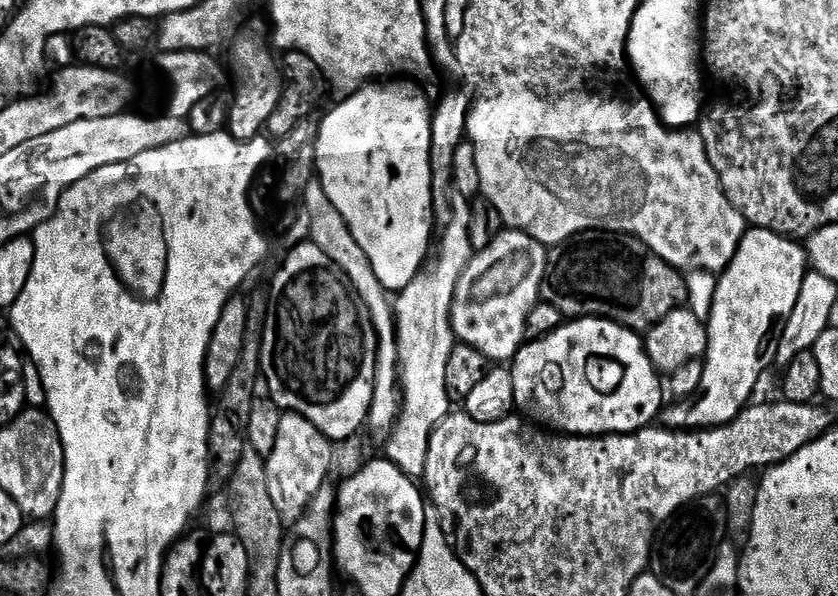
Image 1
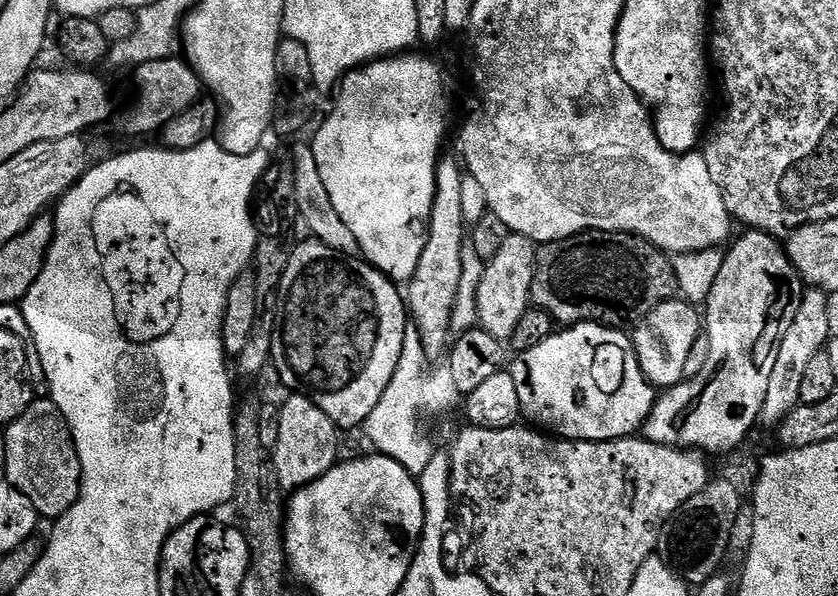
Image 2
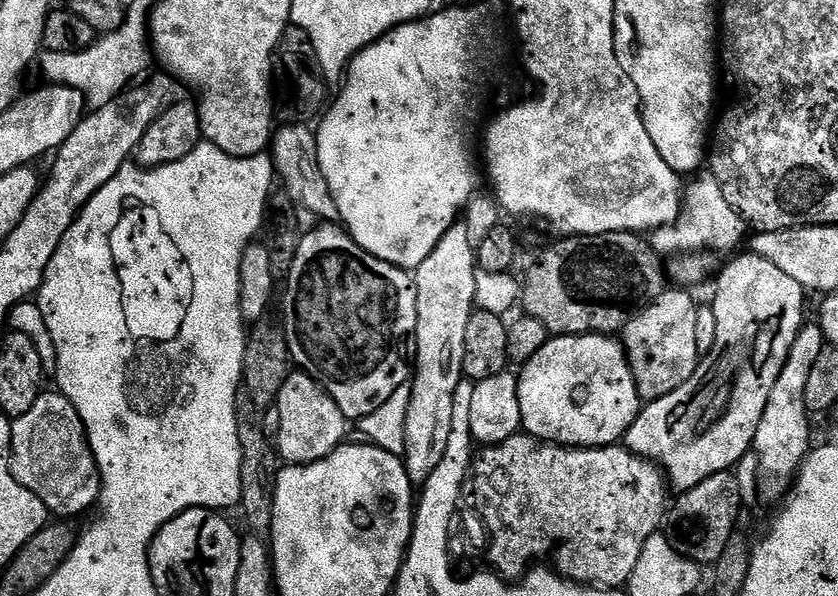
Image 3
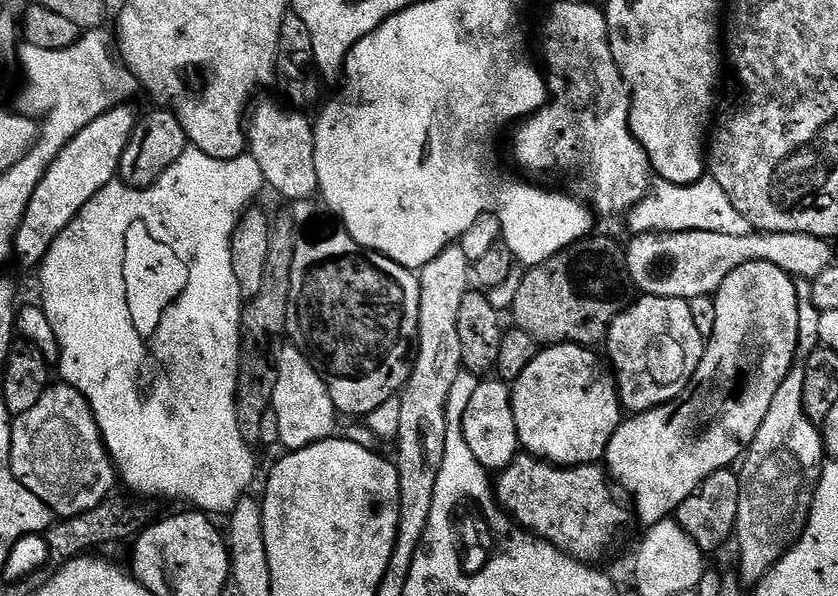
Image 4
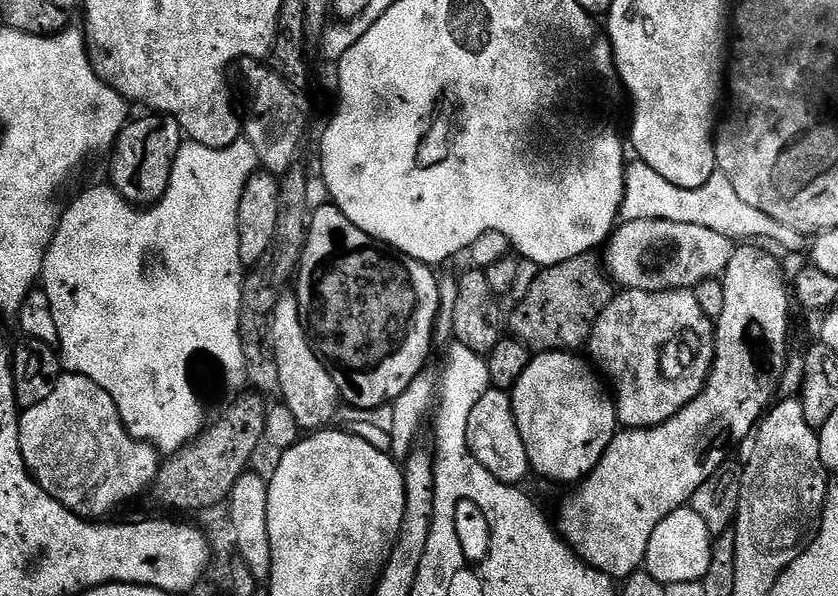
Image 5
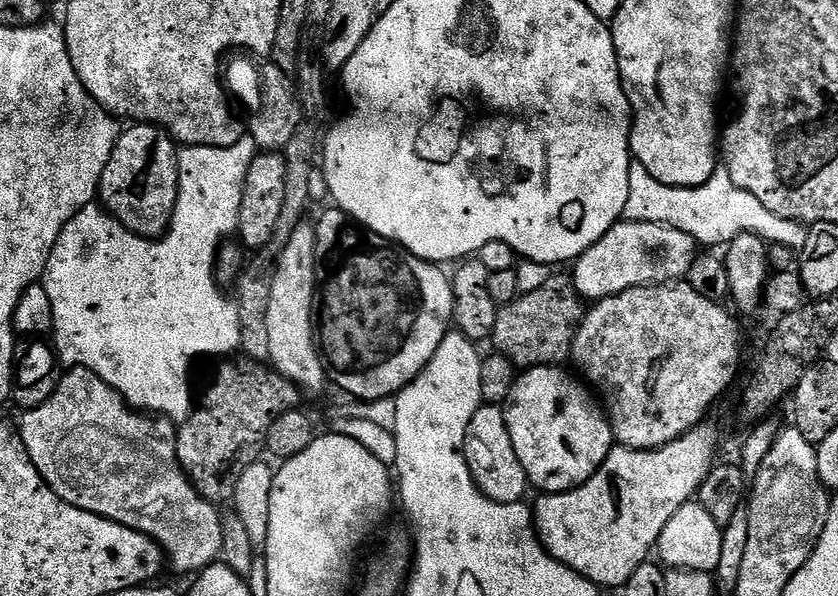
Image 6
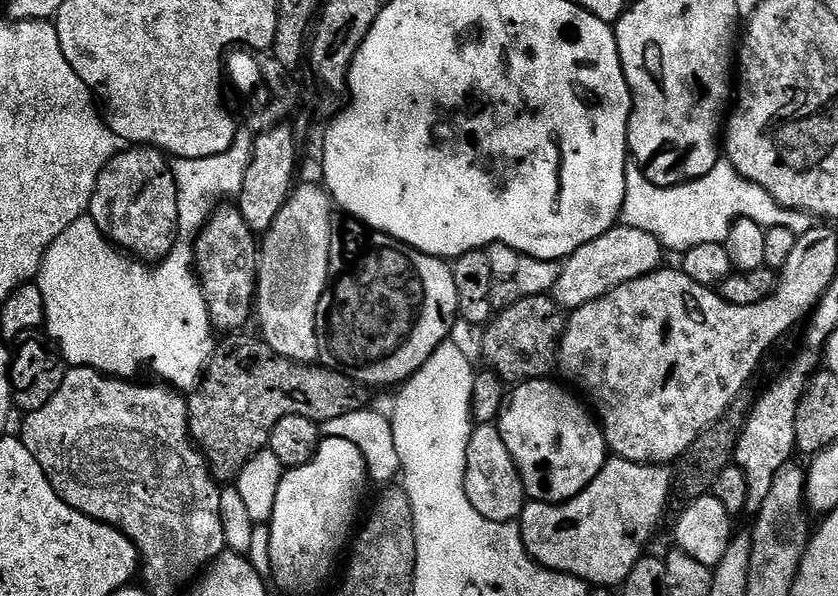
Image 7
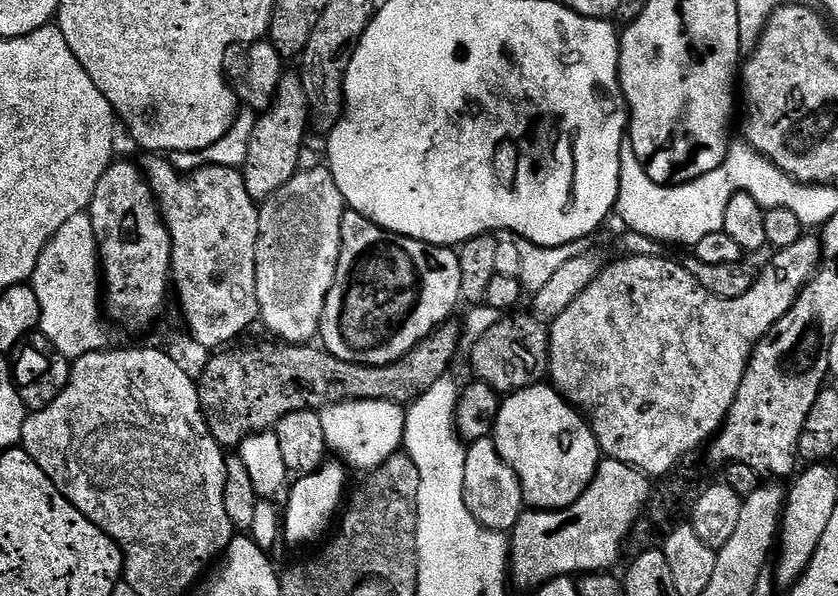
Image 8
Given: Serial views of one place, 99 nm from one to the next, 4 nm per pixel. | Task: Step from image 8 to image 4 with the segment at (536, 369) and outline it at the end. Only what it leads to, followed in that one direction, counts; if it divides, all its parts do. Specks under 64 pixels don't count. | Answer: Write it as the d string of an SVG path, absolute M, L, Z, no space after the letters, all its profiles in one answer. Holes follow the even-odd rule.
M593 234L579 240L577 244L558 253L541 264L533 264L527 269L522 278L518 295L516 295L510 315L513 316L515 327L534 334L541 346L554 344L582 344L585 346L603 345L608 338L608 328L627 310L633 299L634 285L632 276L628 273L626 248L623 243L611 240L608 236Z

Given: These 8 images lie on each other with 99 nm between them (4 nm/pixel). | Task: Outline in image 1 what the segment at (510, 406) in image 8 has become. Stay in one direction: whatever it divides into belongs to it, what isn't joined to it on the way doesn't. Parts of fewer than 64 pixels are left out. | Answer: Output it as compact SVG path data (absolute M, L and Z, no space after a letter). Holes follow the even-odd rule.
M576 318L540 340L528 340L510 364L516 408L529 421L569 436L610 436L639 432L661 415L666 404L661 373L650 362L644 340L613 320Z

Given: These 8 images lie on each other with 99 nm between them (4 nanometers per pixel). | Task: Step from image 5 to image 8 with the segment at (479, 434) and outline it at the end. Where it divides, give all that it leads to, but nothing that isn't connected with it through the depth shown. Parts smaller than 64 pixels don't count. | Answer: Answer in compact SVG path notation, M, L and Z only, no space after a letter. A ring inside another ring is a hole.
M495 439L473 440L466 448L466 478L464 479L464 501L483 528L495 532L511 533L526 505L520 479L514 470L498 454Z

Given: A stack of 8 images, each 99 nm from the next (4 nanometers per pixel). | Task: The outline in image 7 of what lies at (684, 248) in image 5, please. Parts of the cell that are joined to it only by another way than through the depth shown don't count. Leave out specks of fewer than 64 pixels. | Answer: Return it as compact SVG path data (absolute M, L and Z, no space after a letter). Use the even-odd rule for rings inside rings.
M617 226L586 242L586 246L574 250L567 257L550 295L565 310L581 308L586 306L586 302L594 302L594 298L602 298L602 294L626 282L634 282L634 278L657 271L665 263L664 256L665 249L653 236L646 234L646 230Z

